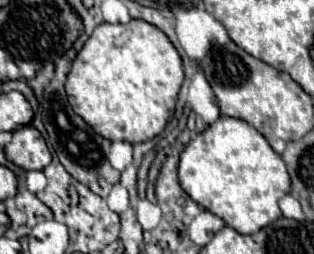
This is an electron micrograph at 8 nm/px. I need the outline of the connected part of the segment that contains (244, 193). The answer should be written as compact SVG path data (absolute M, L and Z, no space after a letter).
M221 116L181 154L179 182L183 190L205 210L219 216L239 234L255 234L281 216L279 200L291 190L291 178L283 158L245 120Z

